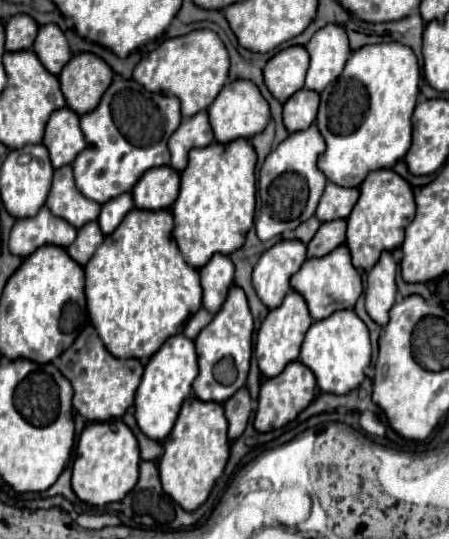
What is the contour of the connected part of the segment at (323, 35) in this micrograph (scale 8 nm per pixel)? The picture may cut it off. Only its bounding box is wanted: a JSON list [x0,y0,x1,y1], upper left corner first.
[306,24,350,92]

